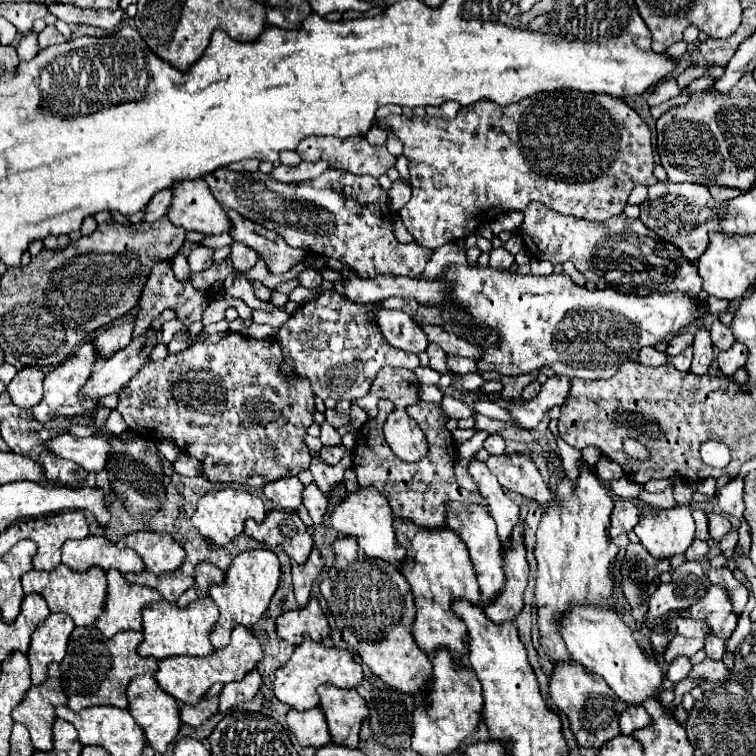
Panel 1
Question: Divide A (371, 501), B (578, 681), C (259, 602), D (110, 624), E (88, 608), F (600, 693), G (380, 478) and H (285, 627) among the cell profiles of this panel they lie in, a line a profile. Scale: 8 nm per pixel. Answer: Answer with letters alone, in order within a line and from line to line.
A
B F
C
D
E
G
H

